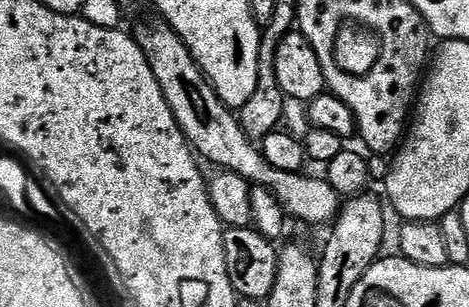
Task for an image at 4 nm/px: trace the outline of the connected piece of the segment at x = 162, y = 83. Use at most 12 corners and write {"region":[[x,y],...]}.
{"region":[[167,21],[134,40],[193,150],[266,187],[291,220],[335,222],[327,179],[270,167]]}

